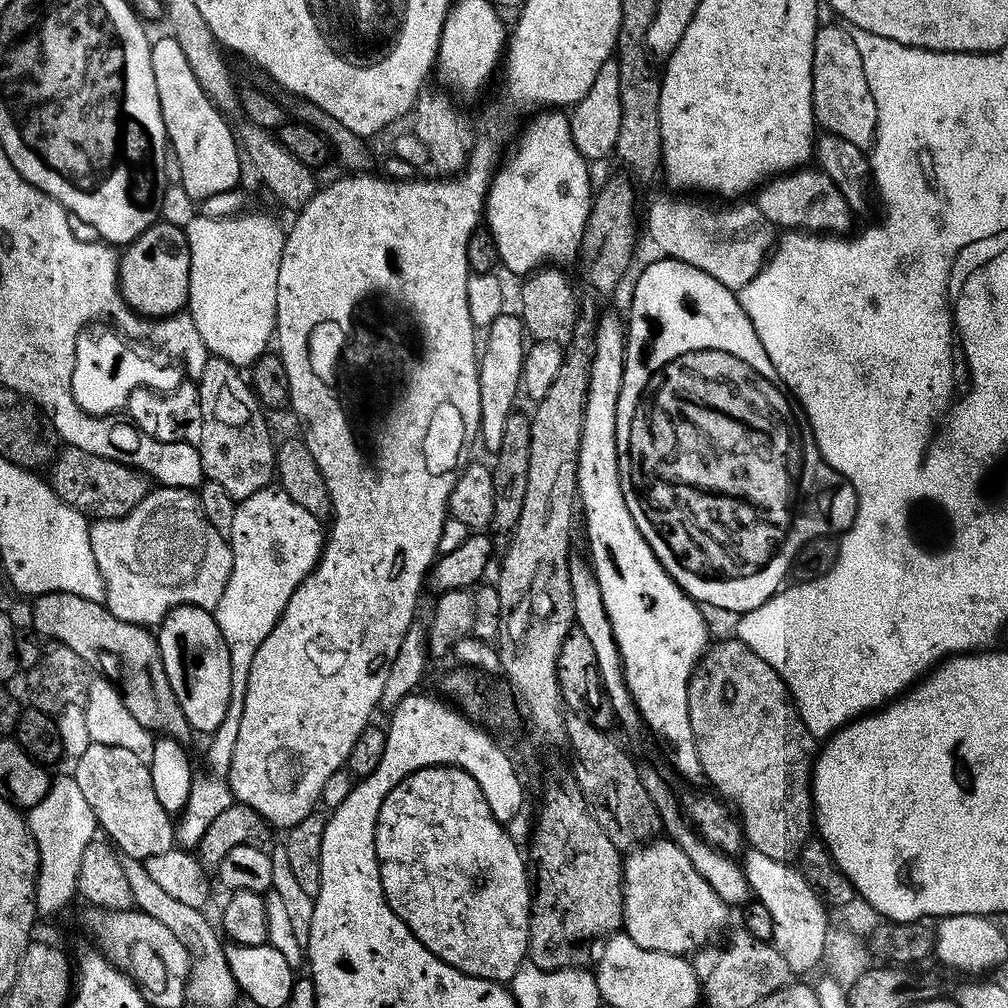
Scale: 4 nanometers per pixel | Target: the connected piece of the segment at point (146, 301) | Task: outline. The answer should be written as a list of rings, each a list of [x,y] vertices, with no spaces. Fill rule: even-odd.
[[[157,222],[119,253],[120,293],[133,312],[163,318],[185,311],[190,290],[190,250],[187,234],[178,225]]]

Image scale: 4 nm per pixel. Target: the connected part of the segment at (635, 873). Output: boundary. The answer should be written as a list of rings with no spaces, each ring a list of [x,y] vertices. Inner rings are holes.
[[[658,839],[632,848],[623,859],[624,923],[622,928],[630,939],[646,951],[660,951],[662,954],[676,956],[692,954],[709,942],[715,941],[712,939],[723,930],[730,908],[722,902],[722,898],[718,898],[718,894],[714,894],[714,890],[704,881],[702,874],[694,870],[690,858],[686,858],[686,854],[676,845],[675,840]]]

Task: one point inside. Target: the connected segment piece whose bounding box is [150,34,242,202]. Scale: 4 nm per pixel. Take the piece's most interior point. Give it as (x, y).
(205, 141)

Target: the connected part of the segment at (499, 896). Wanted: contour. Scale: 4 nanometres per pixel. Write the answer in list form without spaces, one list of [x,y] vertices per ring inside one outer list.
[[[436,764],[432,768],[423,768],[398,782],[390,794],[382,802],[382,810],[378,810],[378,822],[374,842],[376,843],[376,857],[380,867],[380,881],[384,897],[388,900],[392,912],[408,927],[410,931],[442,962],[450,967],[457,968],[468,976],[477,976],[483,980],[497,982],[510,982],[516,972],[524,963],[528,954],[528,917],[532,914],[532,888],[530,887],[530,872],[526,867],[526,860],[520,857],[520,848],[512,841],[505,825],[494,818],[478,782],[470,773],[463,772],[461,768],[449,768],[447,764]]]

